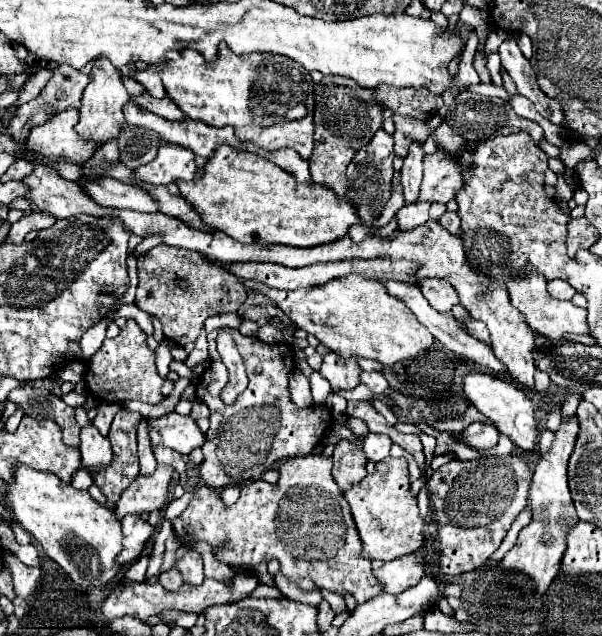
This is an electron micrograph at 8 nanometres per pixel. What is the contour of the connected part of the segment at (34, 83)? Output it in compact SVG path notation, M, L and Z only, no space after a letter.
M51 69L38 70L19 91L19 99L17 106L27 103L35 99L44 88L48 80L53 75Z

